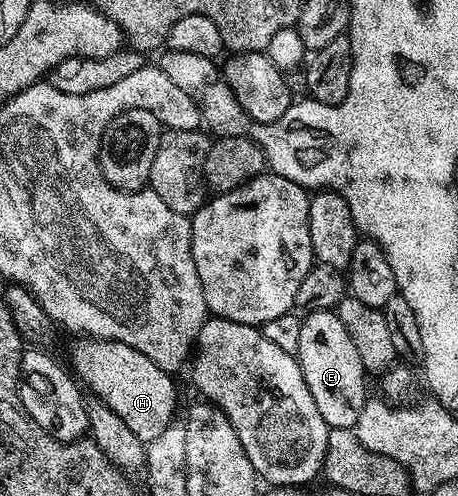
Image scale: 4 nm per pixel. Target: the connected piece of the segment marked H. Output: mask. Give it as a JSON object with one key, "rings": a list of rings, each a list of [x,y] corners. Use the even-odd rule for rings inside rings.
{"rings":[[[79,339],[71,349],[71,365],[74,376],[84,386],[91,388],[90,392],[100,397],[111,410],[129,426],[129,431],[137,435],[144,443],[157,439],[165,427],[176,420],[175,417],[175,380],[149,355],[141,355],[133,347],[116,341],[96,341],[94,339]]]}

